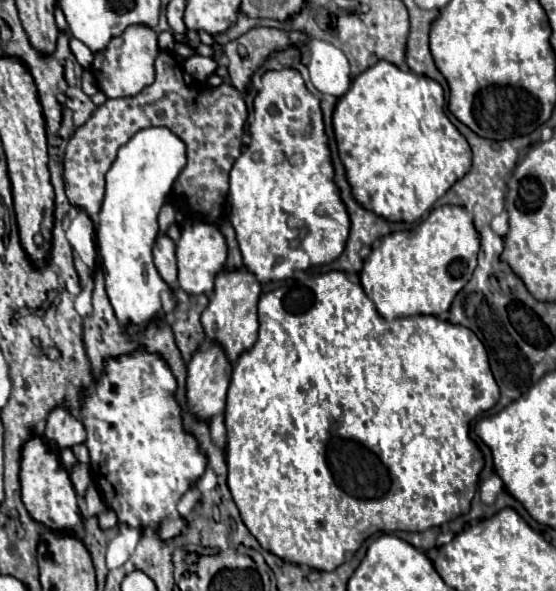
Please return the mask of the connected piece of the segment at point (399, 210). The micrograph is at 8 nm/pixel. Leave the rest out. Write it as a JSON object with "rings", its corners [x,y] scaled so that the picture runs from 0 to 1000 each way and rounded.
{"rings":[[[682,103],[649,124],[649,130],[642,130],[628,154],[606,171],[599,218],[610,262],[624,286],[635,330],[656,347],[656,354],[671,354],[671,360],[685,360],[685,367],[700,367],[703,374],[746,377],[761,371],[779,343],[844,289],[844,242],[808,205],[797,181],[800,154],[782,134],[743,120],[721,120],[700,103]]]}

